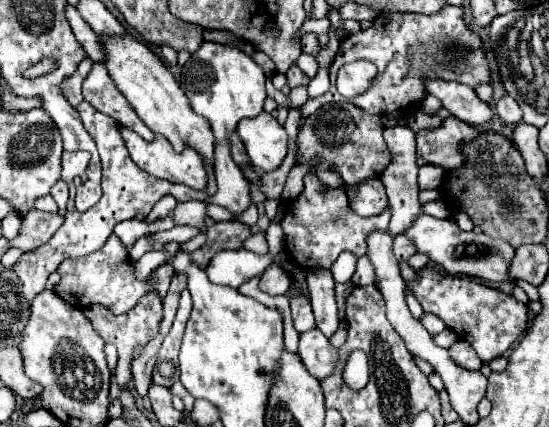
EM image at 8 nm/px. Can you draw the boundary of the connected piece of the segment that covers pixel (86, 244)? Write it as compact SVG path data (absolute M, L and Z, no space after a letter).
M86 100L78 104L78 114L82 118L82 124L86 128L86 132L90 134L90 138L96 142L98 152L100 152L100 162L102 162L102 200L92 206L88 212L78 212L74 206L74 194L72 194L72 182L68 182L68 176L62 176L62 180L68 184L70 188L70 200L68 200L68 214L64 224L58 228L58 232L40 248L22 254L18 266L16 266L16 276L22 282L22 294L28 300L28 304L32 304L34 296L38 292L46 290L46 280L48 274L54 272L58 268L58 264L64 258L78 258L78 256L86 256L90 252L96 252L104 246L106 238L112 234L112 228L122 222L122 220L130 220L136 214L148 214L152 210L152 206L162 198L162 196L174 196L176 202L188 202L188 200L208 200L210 196L214 196L214 188L216 188L216 180L212 174L212 164L202 158L204 168L208 172L208 186L204 190L194 190L190 186L184 184L174 184L170 180L160 180L160 178L152 178L148 176L142 168L138 168L132 158L128 156L128 150L124 146L124 140L118 132L118 124L112 122L110 116L98 112L96 108L92 108L92 104L88 104Z

